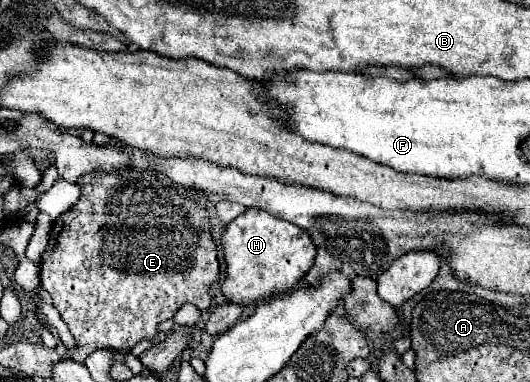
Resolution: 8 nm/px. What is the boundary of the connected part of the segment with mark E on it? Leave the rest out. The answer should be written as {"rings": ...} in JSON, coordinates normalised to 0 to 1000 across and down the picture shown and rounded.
{"rings":[[[238,437],[238,442],[219,442],[215,453],[196,453],[196,448],[174,448],[166,458],[155,458],[155,469],[143,474],[143,484],[151,490],[155,510],[147,521],[147,531],[132,547],[121,552],[106,579],[102,594],[94,605],[94,631],[91,647],[79,668],[75,683],[75,741],[79,751],[98,772],[102,804],[113,814],[121,846],[128,851],[132,872],[140,877],[147,908],[132,914],[136,919],[136,940],[155,950],[177,914],[208,914],[208,919],[245,919],[260,893],[268,887],[287,887],[294,877],[294,851],[302,840],[317,840],[332,825],[332,814],[347,798],[347,793],[362,793],[370,798],[377,814],[389,814],[396,804],[396,772],[392,757],[400,741],[411,736],[415,725],[415,688],[411,688],[411,652],[408,636],[400,626],[400,563],[408,563],[404,537],[366,537],[366,516],[351,516],[332,484],[325,479],[309,479],[298,469],[298,458],[275,458],[253,437]]]}

